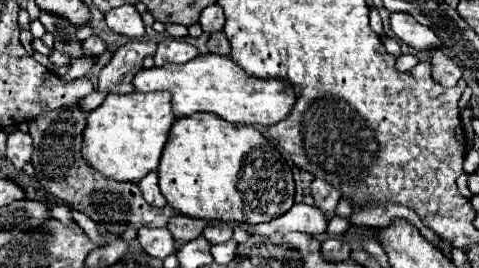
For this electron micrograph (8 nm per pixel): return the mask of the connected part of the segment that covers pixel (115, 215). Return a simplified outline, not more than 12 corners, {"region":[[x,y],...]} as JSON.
{"region":[[79,104],[29,122],[39,184],[99,232],[167,226],[175,210],[81,156]]}

